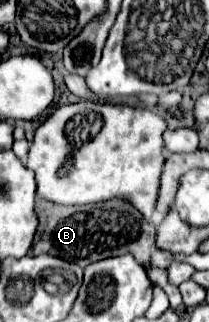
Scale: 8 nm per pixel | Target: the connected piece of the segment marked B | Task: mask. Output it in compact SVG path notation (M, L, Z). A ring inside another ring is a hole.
M111 199L105 203L79 205L79 207L65 207L51 201L37 201L35 213L39 219L39 227L29 255L49 253L65 261L73 261L81 267L87 267L99 259L131 253L139 265L143 267L149 265L151 245L155 241L155 227L147 223L143 215L123 199Z

